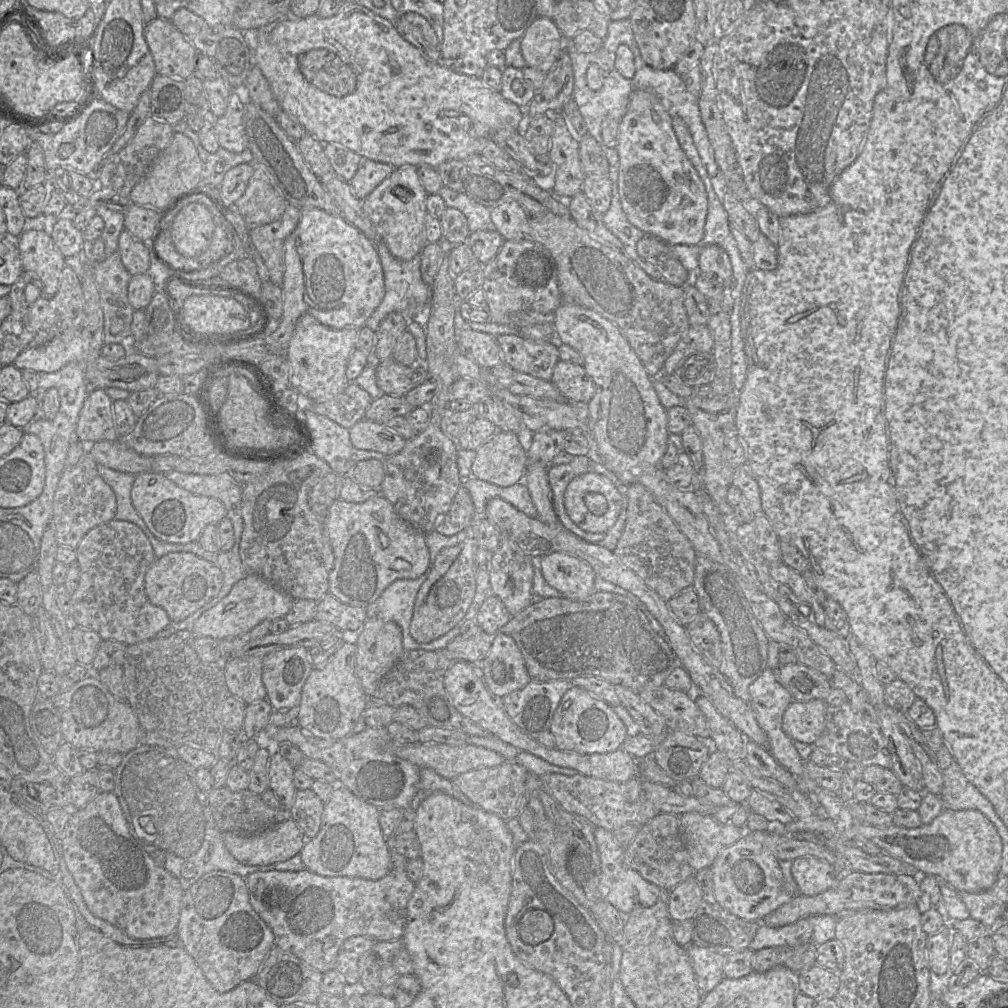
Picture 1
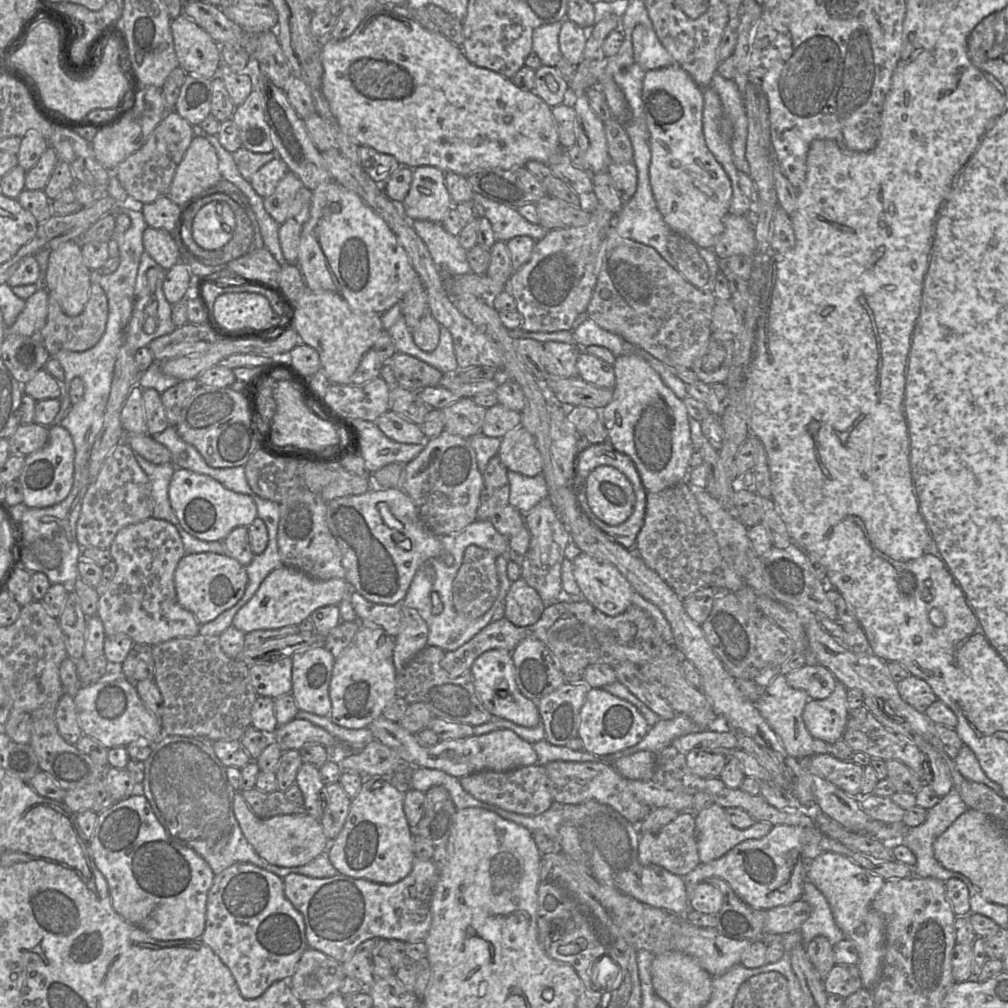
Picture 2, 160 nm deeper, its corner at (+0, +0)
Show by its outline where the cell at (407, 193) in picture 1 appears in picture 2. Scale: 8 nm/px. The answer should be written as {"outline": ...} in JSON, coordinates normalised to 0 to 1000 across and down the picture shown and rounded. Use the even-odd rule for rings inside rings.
{"outline":[[[417,165],[410,168],[407,188],[396,204],[409,220],[438,220],[449,202],[441,185],[441,171],[433,166]]]}

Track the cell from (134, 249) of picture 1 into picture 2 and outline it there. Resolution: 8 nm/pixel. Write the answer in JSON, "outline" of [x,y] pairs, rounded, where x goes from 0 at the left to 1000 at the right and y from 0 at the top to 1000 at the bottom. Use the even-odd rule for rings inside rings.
{"outline":[[[146,225],[142,230],[142,243],[159,264],[168,268],[170,265],[185,257],[180,249],[180,231],[176,227],[171,230]]]}

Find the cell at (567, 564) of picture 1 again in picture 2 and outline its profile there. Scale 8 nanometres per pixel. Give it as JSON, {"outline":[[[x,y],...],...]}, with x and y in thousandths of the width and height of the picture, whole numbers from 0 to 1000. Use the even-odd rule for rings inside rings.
{"outline":[[[570,548],[564,556],[576,594],[604,611],[614,610],[628,599],[630,587],[609,562],[577,548]]]}

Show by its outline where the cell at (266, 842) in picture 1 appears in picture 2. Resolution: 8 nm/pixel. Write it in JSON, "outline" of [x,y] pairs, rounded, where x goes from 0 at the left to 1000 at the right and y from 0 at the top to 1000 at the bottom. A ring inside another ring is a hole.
{"outline":[[[237,786],[232,791],[231,806],[246,836],[259,851],[269,858],[278,860],[301,859],[323,845],[328,835],[322,829],[316,813],[312,811],[298,808],[258,812],[249,805]]]}

